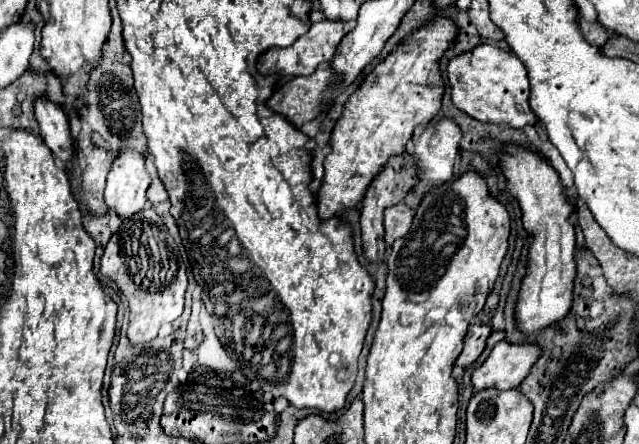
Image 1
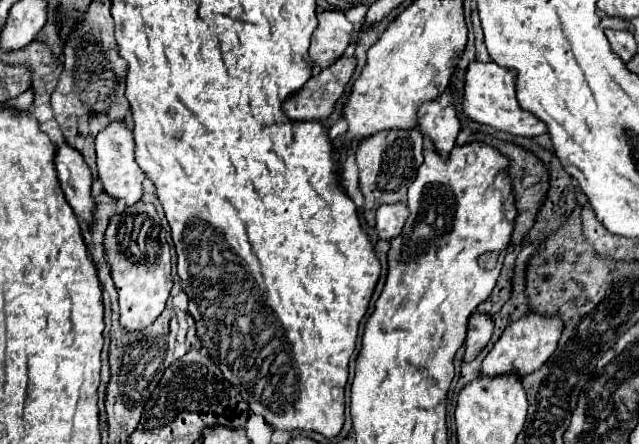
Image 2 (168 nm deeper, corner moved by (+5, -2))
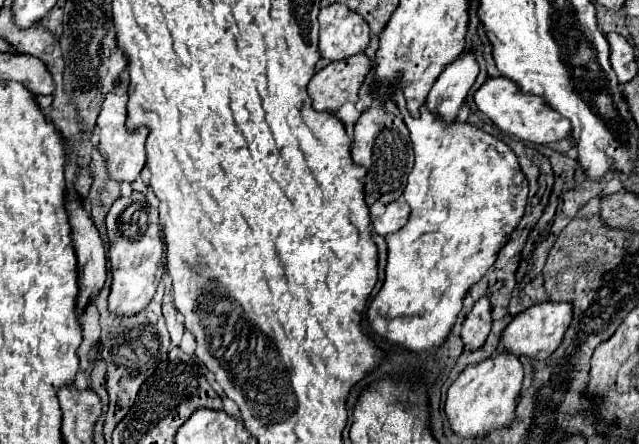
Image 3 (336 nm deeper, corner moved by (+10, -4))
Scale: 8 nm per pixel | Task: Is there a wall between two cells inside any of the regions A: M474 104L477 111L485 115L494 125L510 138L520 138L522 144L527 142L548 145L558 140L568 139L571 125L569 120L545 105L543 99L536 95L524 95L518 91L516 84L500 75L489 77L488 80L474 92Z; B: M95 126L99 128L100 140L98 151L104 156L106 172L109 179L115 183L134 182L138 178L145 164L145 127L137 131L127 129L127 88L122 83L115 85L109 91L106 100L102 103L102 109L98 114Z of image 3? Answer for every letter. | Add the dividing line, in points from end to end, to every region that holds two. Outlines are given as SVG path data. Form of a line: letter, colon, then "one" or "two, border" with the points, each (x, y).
A: one
B: one

